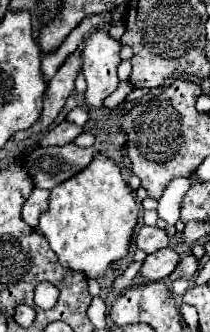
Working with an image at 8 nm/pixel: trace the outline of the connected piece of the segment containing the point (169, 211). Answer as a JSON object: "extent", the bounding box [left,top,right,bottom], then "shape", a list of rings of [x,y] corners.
{"extent":[159,177,192,224],"shape":[[[179,177],[173,180],[165,194],[159,200],[159,218],[163,218],[167,224],[175,224],[179,220],[179,208],[181,208],[181,198],[192,184],[191,178]]]}

